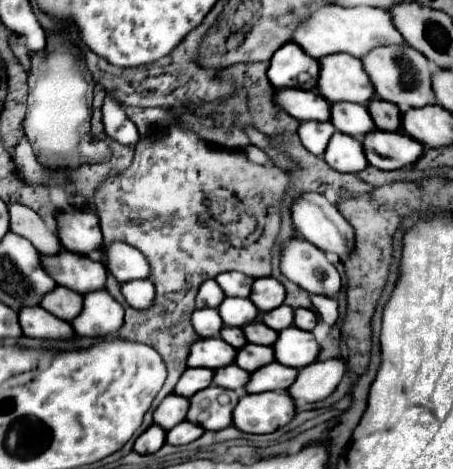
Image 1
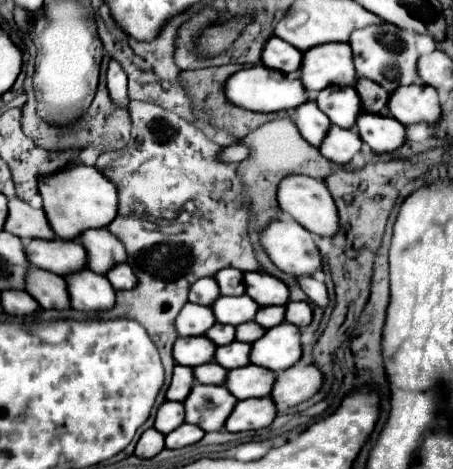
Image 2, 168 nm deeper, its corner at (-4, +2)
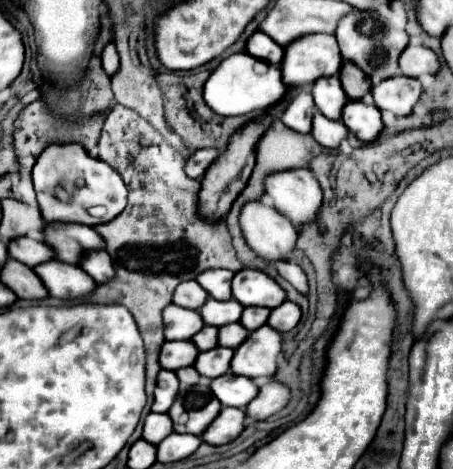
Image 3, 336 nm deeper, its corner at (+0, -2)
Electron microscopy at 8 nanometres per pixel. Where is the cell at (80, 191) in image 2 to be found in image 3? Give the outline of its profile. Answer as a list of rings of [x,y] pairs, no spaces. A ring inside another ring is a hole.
[[[75,143],[47,147],[33,167],[33,185],[41,215],[47,223],[81,223],[75,219],[87,219],[87,225],[95,227],[117,217],[127,205],[127,187],[119,173],[107,163],[89,157],[87,151]],[[57,187],[63,187],[71,201],[57,199]]]

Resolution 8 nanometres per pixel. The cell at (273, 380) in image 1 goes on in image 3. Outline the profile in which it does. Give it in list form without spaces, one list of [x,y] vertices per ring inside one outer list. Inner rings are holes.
[[[225,373],[211,381],[211,391],[225,407],[247,407],[249,401],[255,399],[259,387],[253,383],[253,379],[239,377],[235,373]]]

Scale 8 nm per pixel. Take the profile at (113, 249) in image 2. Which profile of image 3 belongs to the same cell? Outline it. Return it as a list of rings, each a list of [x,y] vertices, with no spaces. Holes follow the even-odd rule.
[[[47,223],[45,243],[51,245],[59,261],[79,265],[81,259],[91,251],[103,251],[103,237],[95,233],[89,225],[69,225],[69,223]]]

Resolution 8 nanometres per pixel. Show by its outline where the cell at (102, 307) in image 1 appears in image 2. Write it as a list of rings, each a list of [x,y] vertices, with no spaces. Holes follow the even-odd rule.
[[[81,269],[63,277],[69,291],[69,301],[73,309],[79,311],[105,311],[115,303],[115,289],[105,275],[91,273],[91,269]]]

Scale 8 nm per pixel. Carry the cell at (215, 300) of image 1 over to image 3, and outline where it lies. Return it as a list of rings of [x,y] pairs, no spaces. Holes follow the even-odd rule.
[[[183,281],[173,295],[173,303],[179,307],[187,307],[187,309],[195,309],[199,311],[203,307],[203,303],[207,301],[207,291],[197,283],[197,281]]]

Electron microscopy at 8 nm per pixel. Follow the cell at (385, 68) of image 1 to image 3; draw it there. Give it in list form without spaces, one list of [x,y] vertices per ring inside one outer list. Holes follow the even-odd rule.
[[[353,11],[345,15],[335,31],[335,37],[339,41],[339,49],[343,55],[343,61],[351,61],[353,65],[359,65],[363,69],[373,85],[391,79],[399,73],[399,53],[409,45],[409,35],[401,29],[395,29],[379,11]]]

